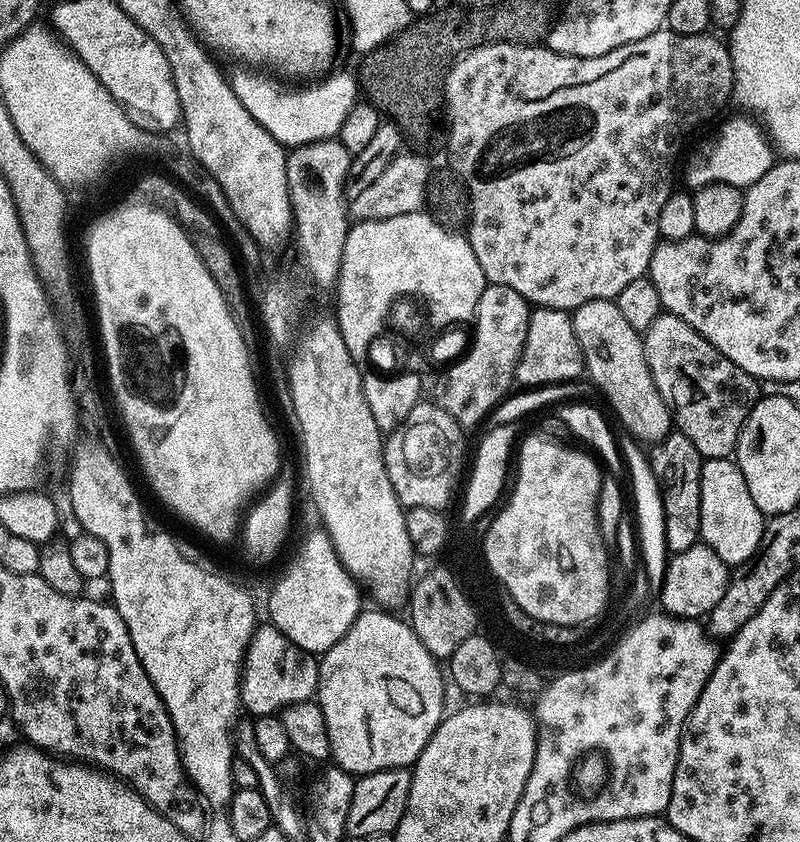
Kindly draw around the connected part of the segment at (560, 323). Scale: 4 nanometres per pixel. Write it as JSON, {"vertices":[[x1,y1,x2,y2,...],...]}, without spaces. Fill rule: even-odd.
{"vertices":[[537,307,528,321,528,334,524,350,516,364,515,383,526,384,529,389,541,385,566,384,576,382,585,375,584,355,578,346,578,338,574,334,572,317,567,311,559,308]]}

